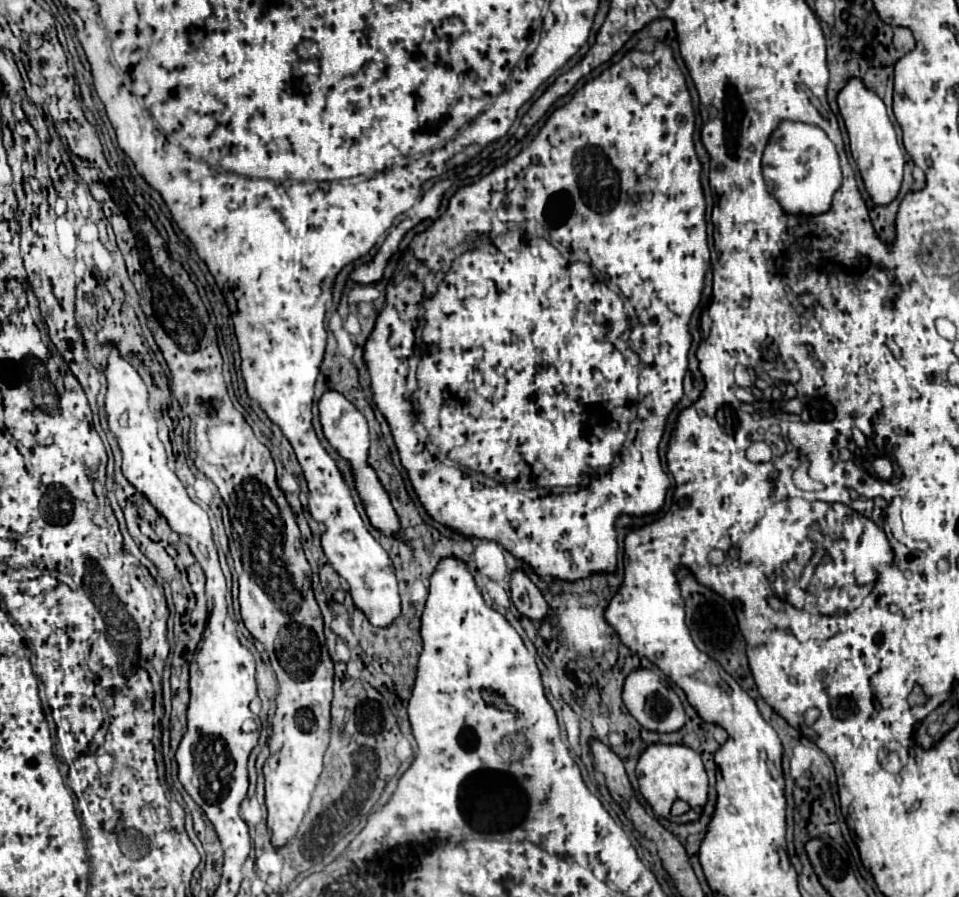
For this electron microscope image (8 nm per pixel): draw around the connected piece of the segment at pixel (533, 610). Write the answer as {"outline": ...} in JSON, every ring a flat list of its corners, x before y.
{"outline":[[516,570,510,580,510,600,518,608,518,612,532,622,540,622,548,614,548,604,540,590,530,582,530,578,522,572]]}

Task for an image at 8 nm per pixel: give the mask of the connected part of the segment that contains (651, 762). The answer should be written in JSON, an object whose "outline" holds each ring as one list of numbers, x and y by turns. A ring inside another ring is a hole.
{"outline":[[652,744,648,746,636,766,636,776,640,782,640,792,646,798,646,802,652,806,656,816,668,818,676,824,688,824,700,818,702,808,708,800,708,776,702,764,702,758,698,752,684,744],[676,800,686,800,692,810,682,816,672,816,670,808]]}

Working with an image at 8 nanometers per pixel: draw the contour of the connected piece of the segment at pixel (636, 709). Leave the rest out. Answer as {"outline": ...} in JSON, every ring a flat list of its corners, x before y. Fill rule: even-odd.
{"outline":[[634,670,624,684,624,692,622,692,622,700,628,708,628,712,640,722,642,728,652,730,652,732,678,732,684,722,686,722,686,714,682,708,680,698,676,696,674,690,670,690,670,686,652,670]]}

